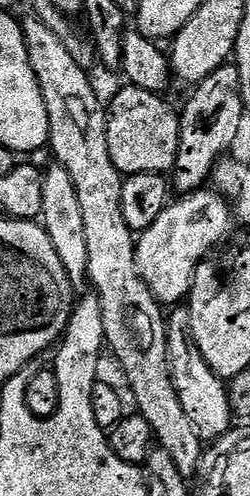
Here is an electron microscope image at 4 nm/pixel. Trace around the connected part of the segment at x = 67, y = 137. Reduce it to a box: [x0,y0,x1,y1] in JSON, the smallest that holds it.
[22,17,205,478]

